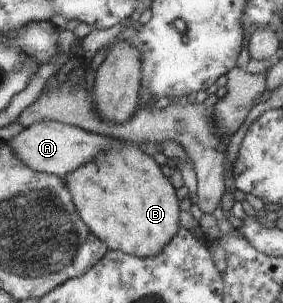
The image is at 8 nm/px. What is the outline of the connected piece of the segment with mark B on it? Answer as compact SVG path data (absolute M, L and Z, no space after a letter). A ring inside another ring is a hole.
M121 141L118 149L99 153L65 180L82 221L107 242L109 250L139 258L153 257L175 238L180 229L175 188L163 176L153 157L147 156L131 141Z

